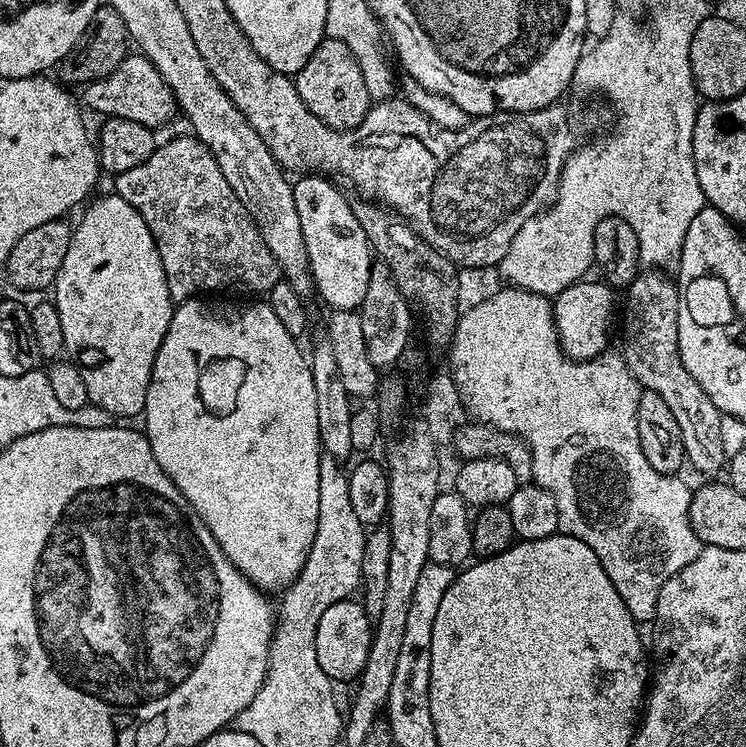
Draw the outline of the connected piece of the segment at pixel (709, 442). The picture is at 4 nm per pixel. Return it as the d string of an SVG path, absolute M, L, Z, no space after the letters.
M644 270L640 275L632 279L632 283L626 289L628 297L624 300L624 349L622 355L626 366L634 374L634 378L640 383L643 390L654 390L670 406L674 418L678 421L678 430L682 430L682 442L684 454L689 465L693 464L700 472L716 472L725 467L726 457L722 446L721 412L716 409L714 402L690 378L690 370L682 364L682 354L678 350L678 310L680 309L680 289L677 281L672 280L671 275L660 270Z

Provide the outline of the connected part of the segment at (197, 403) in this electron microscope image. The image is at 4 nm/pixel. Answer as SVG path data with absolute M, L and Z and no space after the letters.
M193 298L182 300L175 305L170 318L170 330L166 330L166 338L162 338L162 346L158 346L158 358L154 358L152 381L146 394L146 406L142 413L143 431L150 446L154 450L154 458L158 458L158 466L178 486L182 498L190 502L190 506L206 522L210 534L218 542L218 546L230 558L230 562L251 584L255 584L265 594L279 593L287 590L298 578L302 566L306 562L306 554L310 554L310 546L314 542L314 534L318 530L318 466L322 449L318 434L318 409L314 394L314 378L310 374L308 356L299 348L297 337L282 326L278 314L266 302L260 304L223 304L216 298Z

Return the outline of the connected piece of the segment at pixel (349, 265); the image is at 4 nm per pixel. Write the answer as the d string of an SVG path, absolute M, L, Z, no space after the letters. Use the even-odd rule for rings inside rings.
M324 174L301 175L292 185L294 206L298 206L298 222L302 222L302 238L306 238L306 254L312 271L315 295L320 295L329 304L329 309L337 312L356 312L362 306L362 298L366 298L366 285L370 283L374 253L368 243L366 230L362 230L362 226L358 226L358 218L354 218L350 200L328 180L331 179Z

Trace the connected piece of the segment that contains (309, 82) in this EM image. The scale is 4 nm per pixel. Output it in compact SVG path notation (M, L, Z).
M324 39L318 50L310 54L310 62L296 72L294 83L310 114L334 130L351 132L366 118L370 97L362 78L362 69L358 66L358 58L350 54L350 46L346 46L346 42Z

